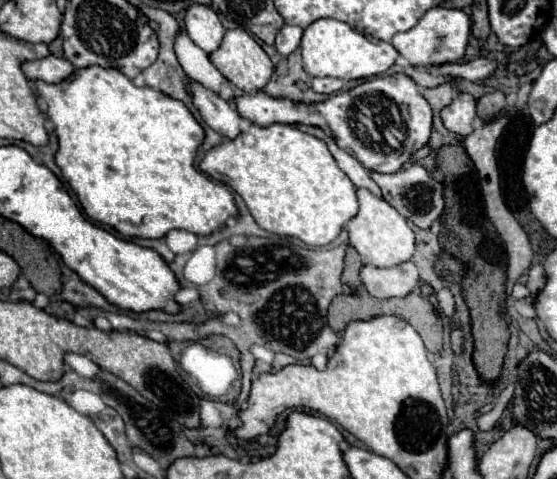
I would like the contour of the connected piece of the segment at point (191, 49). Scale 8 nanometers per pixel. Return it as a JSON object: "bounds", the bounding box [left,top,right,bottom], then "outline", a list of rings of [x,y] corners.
{"bounds":[176,34,224,92],"outline":[[[178,34],[176,38],[176,56],[180,66],[184,68],[184,72],[200,82],[202,86],[206,86],[212,92],[220,92],[220,86],[224,82],[224,76],[214,68],[214,64],[210,62],[208,54],[204,54],[186,34]]]}

